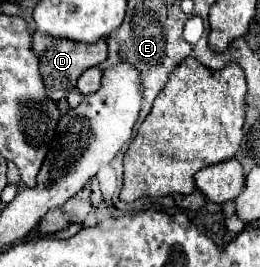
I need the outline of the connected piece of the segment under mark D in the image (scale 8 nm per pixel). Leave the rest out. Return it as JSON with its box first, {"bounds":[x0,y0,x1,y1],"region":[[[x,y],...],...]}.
{"bounds":[33,31,107,99],"region":[[[41,31],[33,33],[33,51],[37,55],[41,55],[41,75],[45,81],[45,87],[51,95],[51,99],[63,99],[67,97],[67,93],[75,87],[77,77],[95,65],[101,65],[107,59],[107,43],[105,39],[99,39],[97,43],[89,45],[89,43],[77,43],[77,41],[69,41],[69,39],[57,39],[51,35],[45,35]]]}

